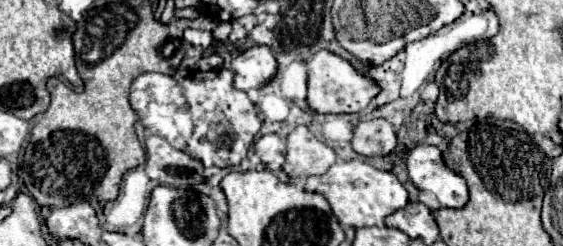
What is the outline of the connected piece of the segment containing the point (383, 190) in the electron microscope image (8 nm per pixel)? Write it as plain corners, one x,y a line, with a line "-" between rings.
362,160
336,162
334,166
328,168
326,174
310,176
306,182
306,190
322,194
328,200
332,214
338,218
338,222
342,226
352,226
352,228
384,226
386,216
408,204
408,192
392,172
376,170
372,164

